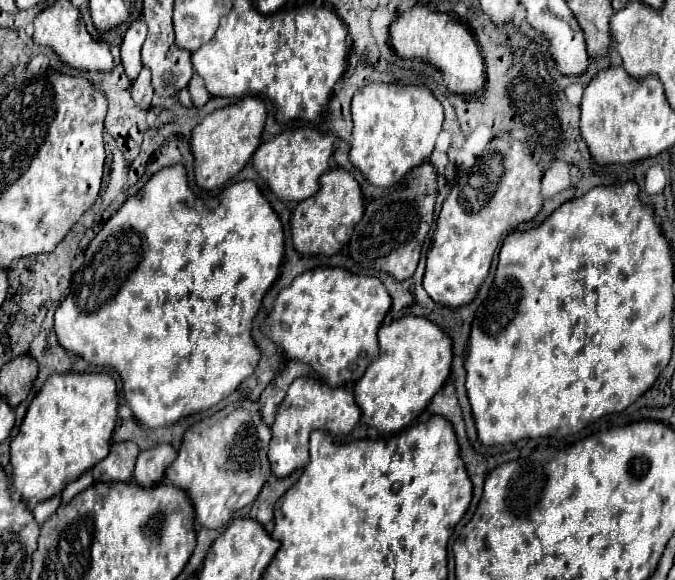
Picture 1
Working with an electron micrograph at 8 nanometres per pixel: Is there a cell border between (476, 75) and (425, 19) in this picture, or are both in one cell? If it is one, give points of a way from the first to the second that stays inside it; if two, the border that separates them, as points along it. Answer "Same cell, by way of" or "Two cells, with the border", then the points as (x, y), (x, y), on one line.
Same cell, by way of (453, 66)

